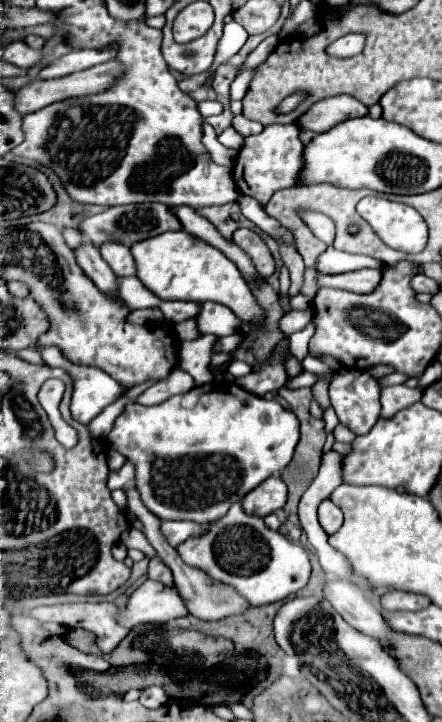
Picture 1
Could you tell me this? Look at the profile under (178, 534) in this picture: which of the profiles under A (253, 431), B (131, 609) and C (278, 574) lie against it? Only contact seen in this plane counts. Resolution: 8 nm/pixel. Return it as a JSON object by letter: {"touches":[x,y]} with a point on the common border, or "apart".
{"A":{"touches":[186,520]},"B":"apart","C":{"touches":[194,537]}}

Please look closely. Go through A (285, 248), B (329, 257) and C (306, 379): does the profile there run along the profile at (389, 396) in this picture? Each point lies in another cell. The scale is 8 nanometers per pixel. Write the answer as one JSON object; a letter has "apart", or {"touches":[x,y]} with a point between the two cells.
{"A":"apart","B":"apart","C":"apart"}

